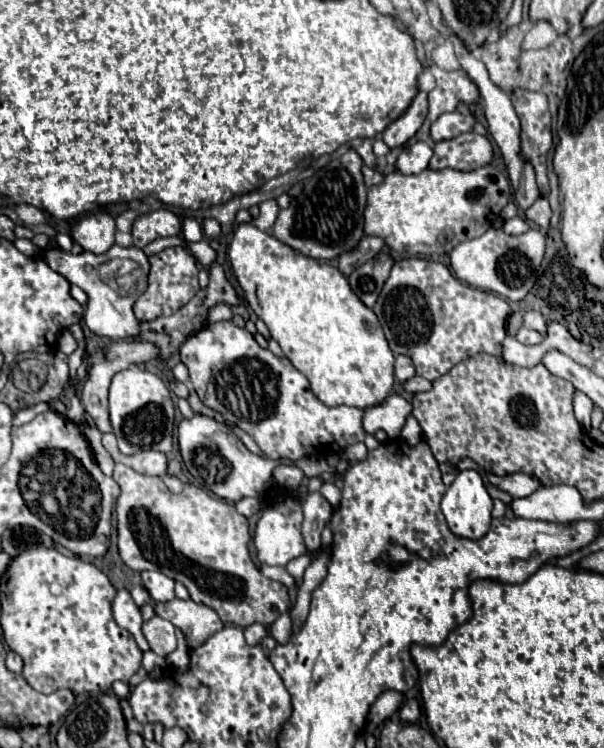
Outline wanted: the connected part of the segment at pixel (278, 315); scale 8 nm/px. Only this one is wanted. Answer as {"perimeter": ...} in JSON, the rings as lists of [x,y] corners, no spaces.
{"perimeter":[[[240,224],[234,230],[228,258],[240,288],[248,292],[246,300],[264,320],[272,338],[280,344],[284,356],[310,380],[312,392],[320,402],[324,402],[326,406],[344,404],[366,410],[370,406],[382,404],[392,394],[394,354],[388,348],[376,314],[358,300],[340,270],[294,252],[290,246],[278,242],[268,232],[258,230],[254,224]]]}

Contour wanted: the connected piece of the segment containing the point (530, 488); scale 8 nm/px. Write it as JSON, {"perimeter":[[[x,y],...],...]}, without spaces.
{"perimeter":[[[486,472],[490,482],[500,488],[500,490],[506,490],[508,494],[512,494],[514,498],[526,498],[530,496],[534,490],[538,490],[540,482],[528,474],[510,474],[510,476],[504,476],[504,478],[498,478],[490,472]]]}

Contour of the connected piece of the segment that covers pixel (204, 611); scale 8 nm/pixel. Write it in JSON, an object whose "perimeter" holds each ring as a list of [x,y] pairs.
{"perimeter":[[[170,600],[166,604],[156,604],[156,614],[168,622],[172,622],[176,628],[180,628],[186,636],[186,642],[192,650],[202,646],[206,638],[210,638],[214,632],[222,630],[222,622],[218,614],[204,606],[196,604],[192,600]]]}

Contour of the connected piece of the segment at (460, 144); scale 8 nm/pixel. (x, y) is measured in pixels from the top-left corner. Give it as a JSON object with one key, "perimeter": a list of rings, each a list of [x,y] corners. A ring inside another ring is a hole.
{"perimeter":[[[466,132],[466,134],[460,134],[458,138],[438,142],[434,146],[430,168],[432,170],[454,168],[454,170],[470,172],[490,164],[490,160],[492,160],[490,140],[476,132]]]}

